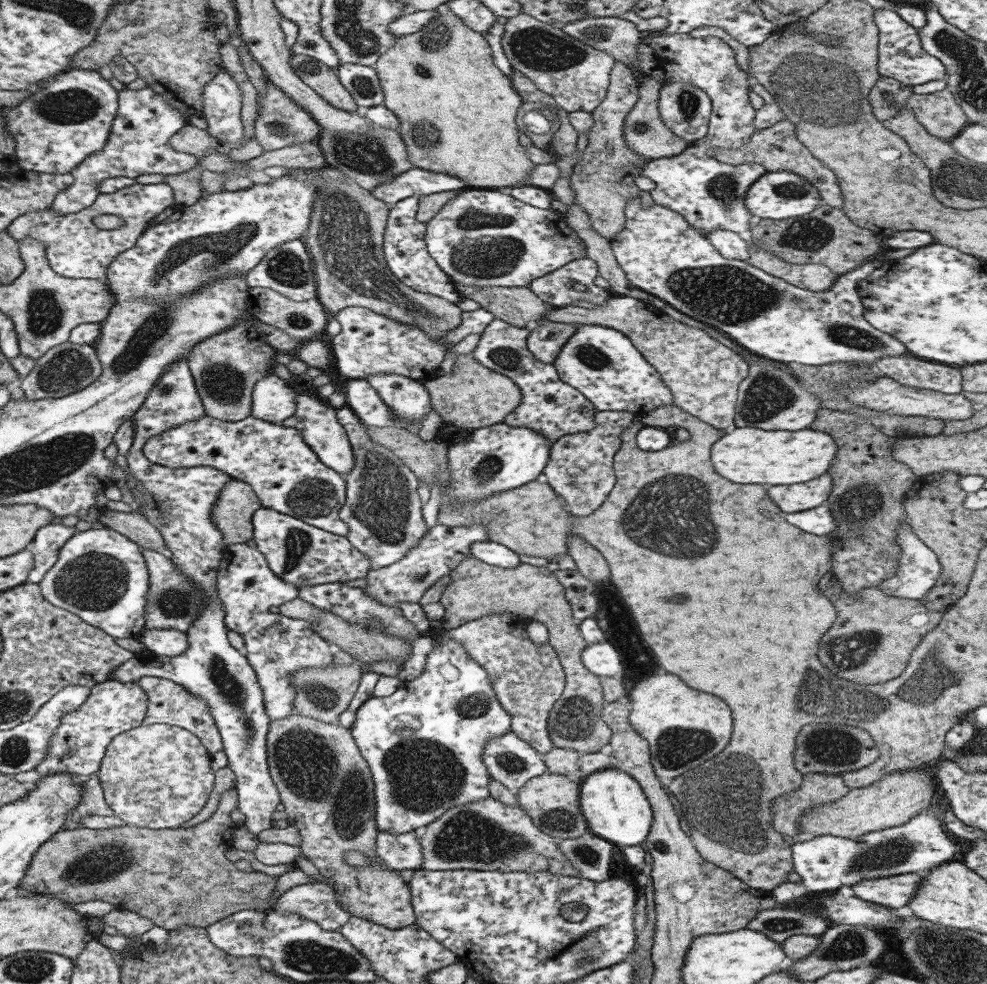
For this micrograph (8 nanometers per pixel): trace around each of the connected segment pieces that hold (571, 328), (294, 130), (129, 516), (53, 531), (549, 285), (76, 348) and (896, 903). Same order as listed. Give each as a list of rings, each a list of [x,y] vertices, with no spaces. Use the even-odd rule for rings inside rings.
[[[542,322],[538,328],[529,331],[527,346],[536,361],[542,364],[553,364],[558,354],[572,336],[576,334],[578,325],[562,322]]]
[[[265,78],[264,95],[258,94],[258,114],[255,122],[254,136],[264,151],[275,151],[286,146],[294,146],[301,142],[313,141],[322,133],[312,115],[293,101],[281,88]]]
[[[108,509],[102,511],[99,521],[104,527],[126,535],[138,546],[144,549],[152,549],[164,556],[171,557],[171,552],[166,548],[162,535],[137,510],[121,512]]]
[[[50,523],[38,529],[28,546],[33,556],[28,583],[39,584],[46,571],[57,561],[60,548],[76,532],[78,530],[75,527],[65,526],[62,523]]]
[[[574,260],[534,279],[528,287],[553,307],[567,307],[580,300],[604,306],[614,294],[594,284],[598,274],[596,262]]]
[[[67,341],[60,346],[48,349],[42,358],[38,358],[32,372],[21,379],[18,387],[23,390],[26,400],[64,398],[64,396],[84,390],[100,376],[102,376],[102,364],[98,361],[95,348],[92,345],[74,344]]]
[[[900,874],[900,876],[890,878],[862,880],[851,888],[854,897],[890,909],[900,910],[902,906],[909,904],[917,889],[922,886],[922,880],[924,880],[924,874]]]

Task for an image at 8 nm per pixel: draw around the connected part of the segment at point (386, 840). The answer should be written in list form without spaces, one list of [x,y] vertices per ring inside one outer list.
[[[422,830],[392,836],[388,832],[377,832],[376,857],[390,870],[411,870],[415,872],[423,863],[420,836]]]

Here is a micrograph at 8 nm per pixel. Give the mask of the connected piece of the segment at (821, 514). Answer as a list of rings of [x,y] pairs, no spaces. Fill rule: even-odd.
[[[826,502],[814,509],[786,514],[786,520],[790,524],[798,526],[798,529],[803,530],[804,533],[818,536],[832,535],[837,528],[836,519]]]

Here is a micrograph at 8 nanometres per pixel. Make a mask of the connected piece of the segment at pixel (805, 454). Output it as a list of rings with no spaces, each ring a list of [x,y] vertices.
[[[751,426],[731,427],[711,446],[714,470],[736,484],[791,485],[828,474],[837,455],[837,442],[822,431],[758,430]]]

